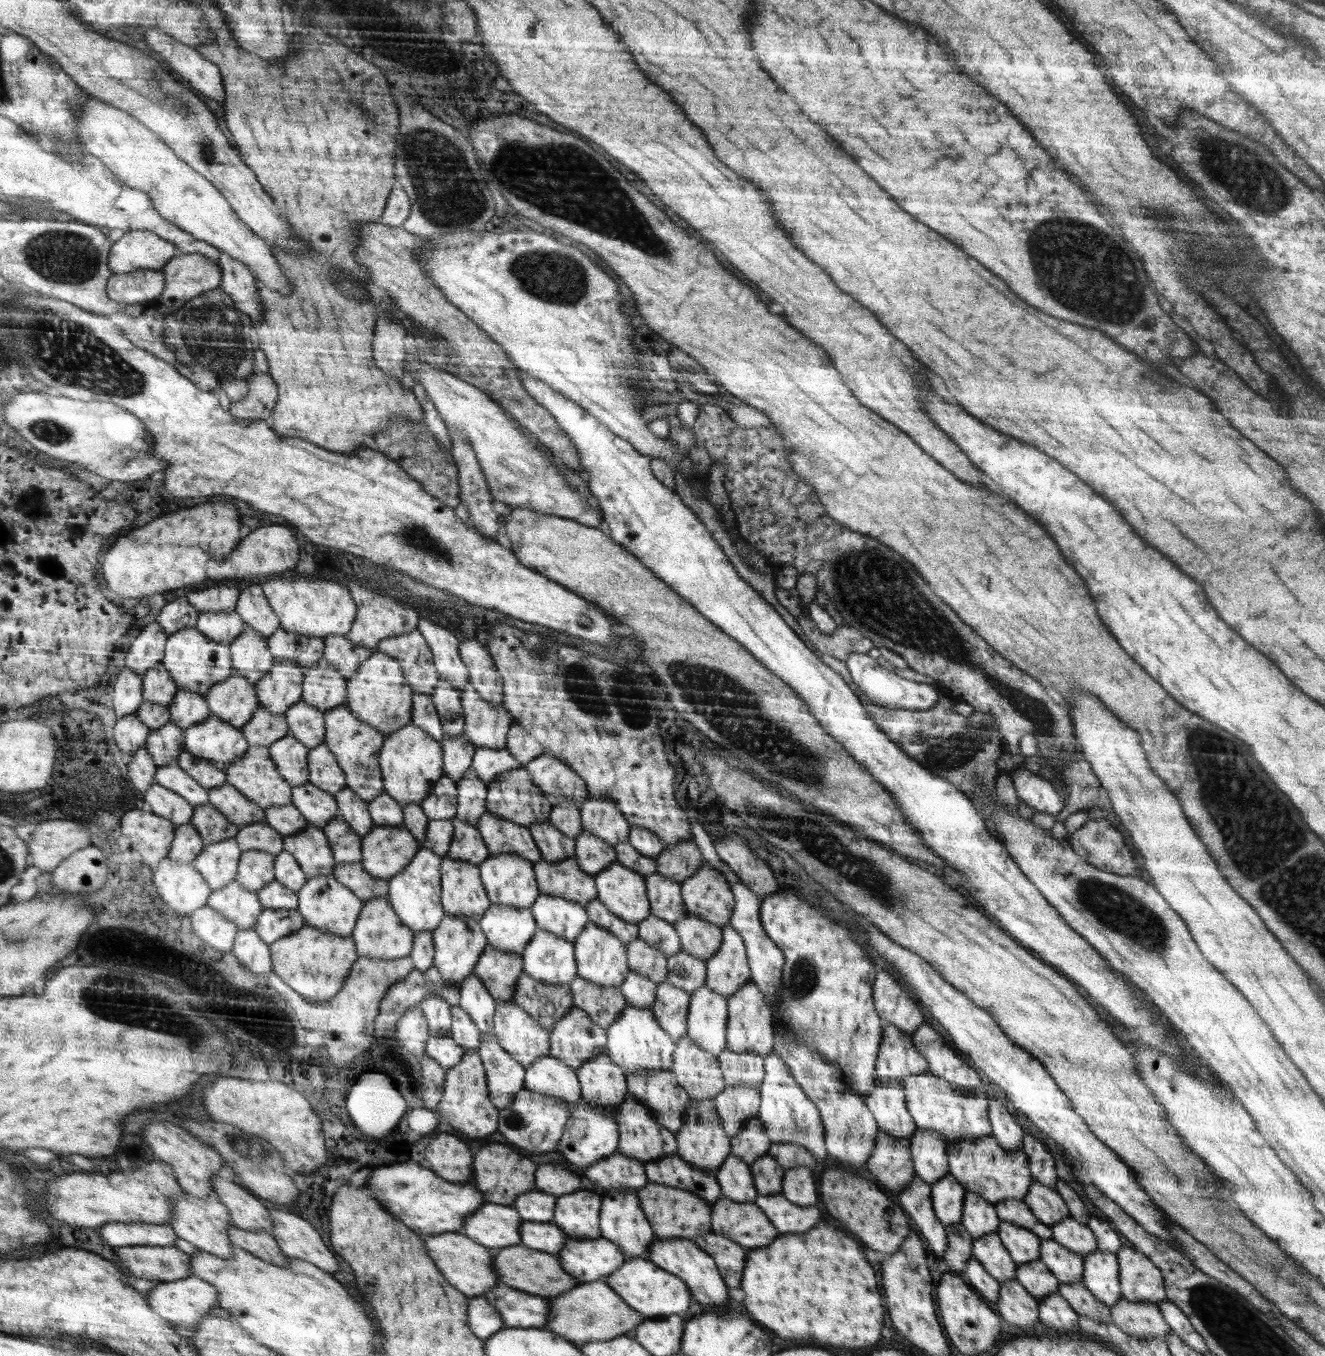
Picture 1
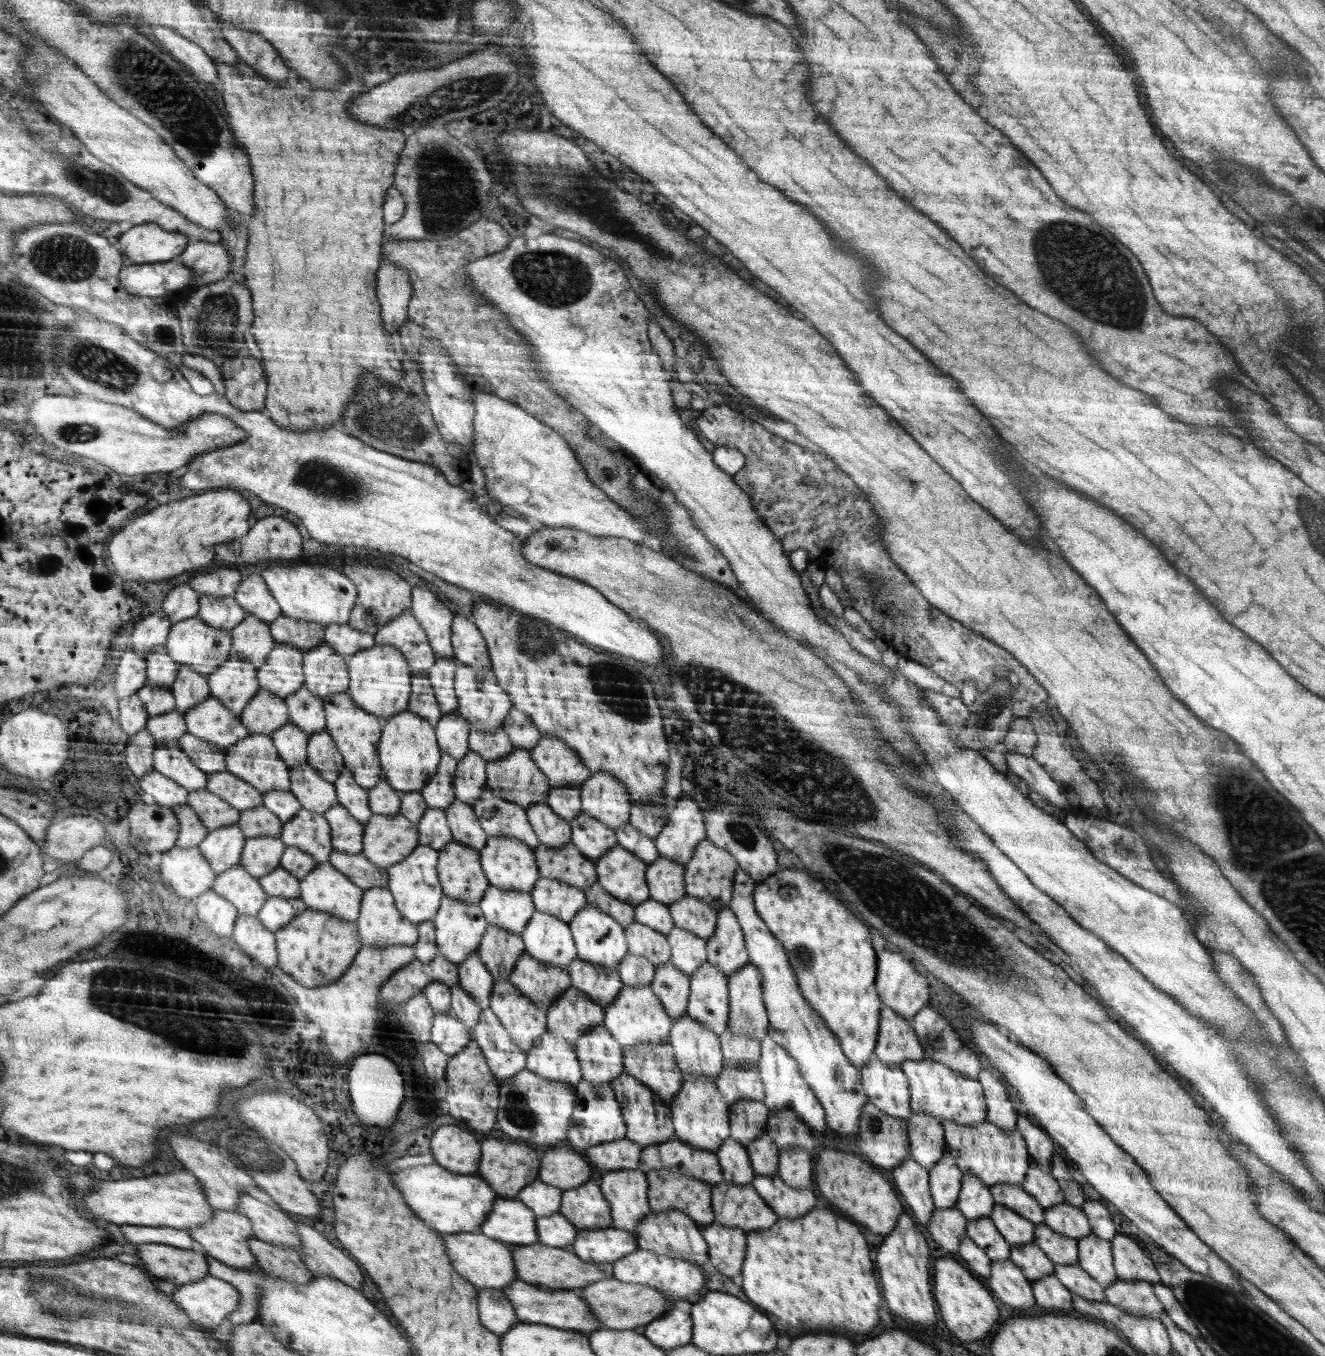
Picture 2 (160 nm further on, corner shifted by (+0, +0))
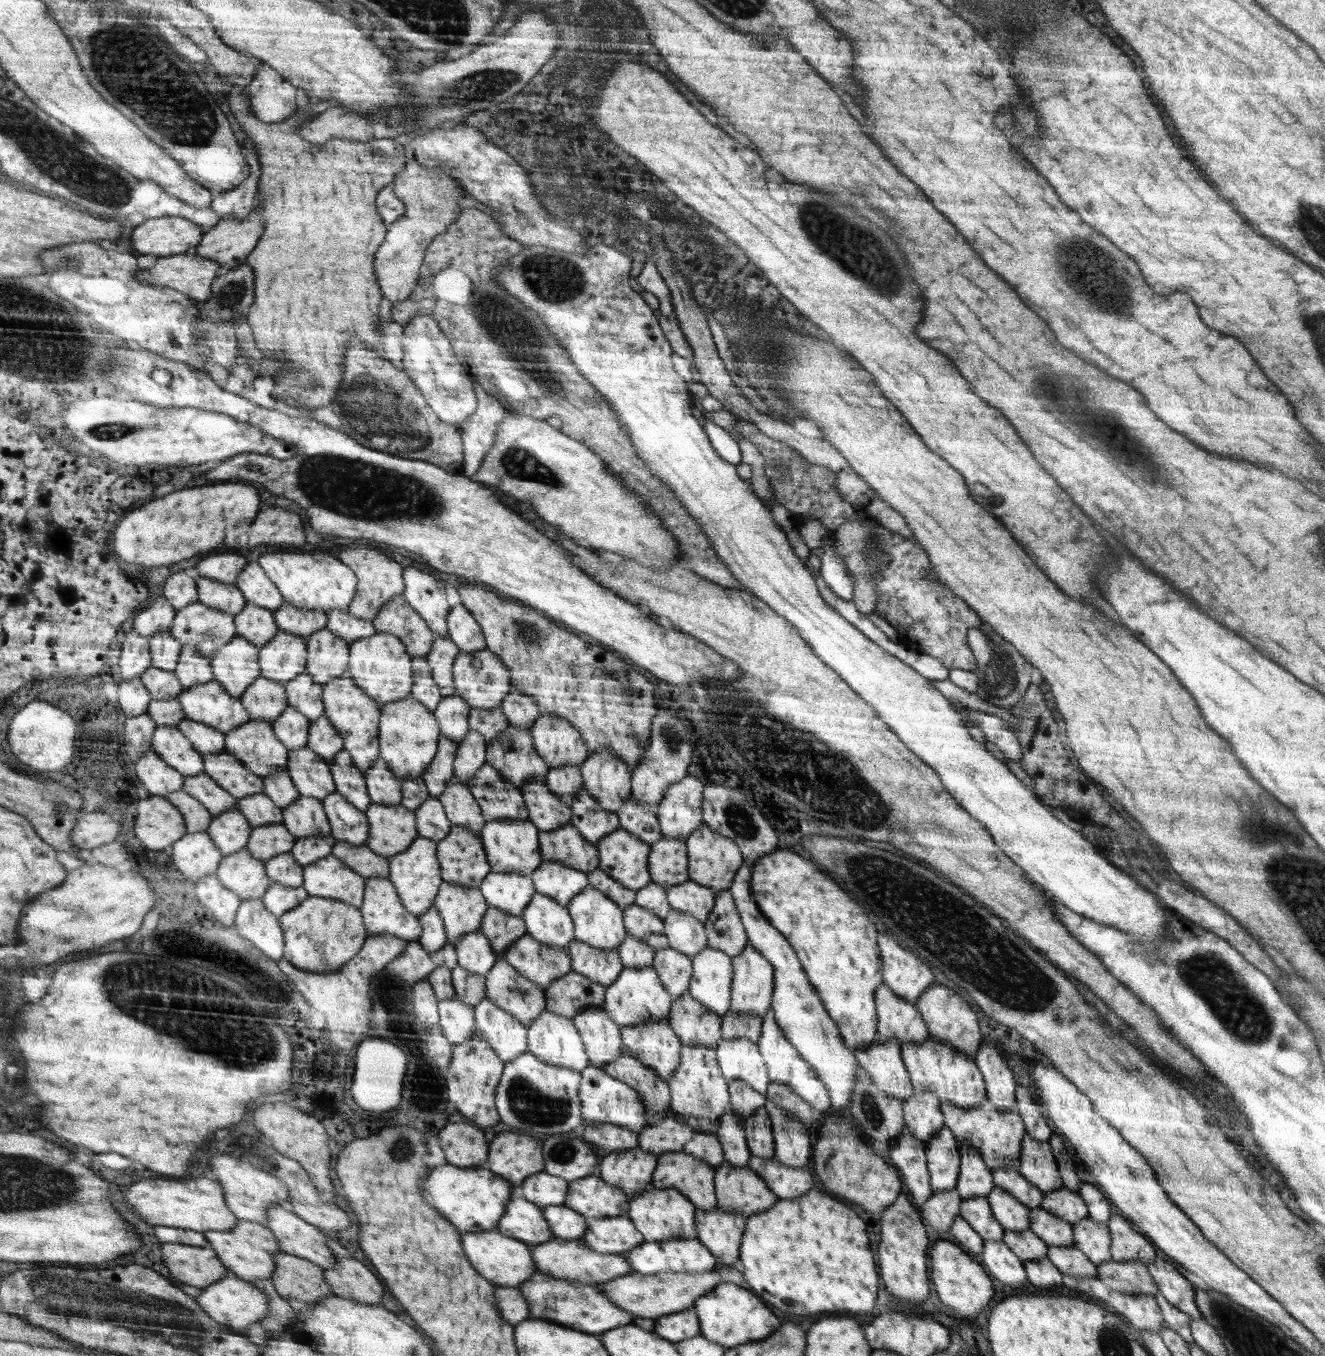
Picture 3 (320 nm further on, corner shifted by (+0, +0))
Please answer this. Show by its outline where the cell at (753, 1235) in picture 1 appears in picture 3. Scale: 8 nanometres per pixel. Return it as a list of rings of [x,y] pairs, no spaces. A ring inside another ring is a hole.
[[[727,1160],[716,1168],[715,1186],[718,1206],[734,1214],[740,1213],[744,1218],[772,1208],[780,1199],[748,1165],[732,1166]]]

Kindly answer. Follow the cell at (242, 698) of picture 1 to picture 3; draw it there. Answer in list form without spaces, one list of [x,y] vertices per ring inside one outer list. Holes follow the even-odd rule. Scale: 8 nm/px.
[[[236,637],[213,658],[216,679],[236,697],[261,675],[259,649],[244,637]]]

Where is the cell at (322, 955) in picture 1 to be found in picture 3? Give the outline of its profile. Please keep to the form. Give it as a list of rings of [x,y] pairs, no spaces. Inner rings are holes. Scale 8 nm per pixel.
[[[309,896],[285,912],[279,922],[286,942],[284,957],[302,970],[312,971],[312,974],[328,974],[338,970],[362,948],[370,936],[359,908],[338,899]]]

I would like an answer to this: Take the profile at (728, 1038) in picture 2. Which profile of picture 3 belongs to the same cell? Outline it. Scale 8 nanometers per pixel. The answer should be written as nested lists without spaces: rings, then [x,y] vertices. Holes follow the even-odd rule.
[[[728,1012],[722,1017],[722,1038],[726,1040],[745,1038],[757,1044],[761,1035],[763,1019],[754,1013]]]

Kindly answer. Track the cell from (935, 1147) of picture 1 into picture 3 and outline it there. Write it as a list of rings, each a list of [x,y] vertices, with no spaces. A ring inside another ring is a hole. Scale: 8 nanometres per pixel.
[[[922,1092],[922,1094],[913,1094],[902,1103],[906,1128],[927,1144],[927,1140],[945,1123],[945,1118],[942,1118],[943,1110],[940,1110],[940,1099],[932,1092]]]

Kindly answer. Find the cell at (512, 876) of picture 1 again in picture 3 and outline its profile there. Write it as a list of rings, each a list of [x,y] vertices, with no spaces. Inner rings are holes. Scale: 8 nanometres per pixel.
[[[529,820],[488,822],[481,832],[481,841],[492,872],[504,871],[530,875],[543,864],[538,844],[539,830]]]

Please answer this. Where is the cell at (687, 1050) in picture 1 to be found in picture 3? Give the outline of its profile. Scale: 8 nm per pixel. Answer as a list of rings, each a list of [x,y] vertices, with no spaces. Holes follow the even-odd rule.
[[[686,991],[674,1000],[671,1006],[670,1023],[680,1038],[682,1044],[702,1045],[715,1050],[715,1046],[719,1044],[722,1038],[722,1018],[719,1014],[711,1011],[707,1006],[704,1006],[700,1001],[692,998],[692,995]]]

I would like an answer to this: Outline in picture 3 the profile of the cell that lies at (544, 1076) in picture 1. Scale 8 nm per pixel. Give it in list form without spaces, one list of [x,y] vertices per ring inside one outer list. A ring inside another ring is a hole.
[[[547,1008],[527,1026],[527,1048],[544,1062],[552,1063],[554,1066],[582,1072],[590,1064],[583,1038],[574,1020]]]

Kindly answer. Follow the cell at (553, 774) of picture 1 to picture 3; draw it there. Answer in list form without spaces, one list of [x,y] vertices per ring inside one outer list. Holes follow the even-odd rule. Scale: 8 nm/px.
[[[543,714],[530,728],[536,750],[550,767],[572,765],[579,768],[590,756],[581,732],[568,719]]]

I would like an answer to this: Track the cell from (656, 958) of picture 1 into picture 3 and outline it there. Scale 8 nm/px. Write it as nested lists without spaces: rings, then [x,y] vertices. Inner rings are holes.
[[[634,903],[623,910],[623,918],[627,934],[648,943],[655,952],[669,946],[663,931],[663,920],[658,915]]]

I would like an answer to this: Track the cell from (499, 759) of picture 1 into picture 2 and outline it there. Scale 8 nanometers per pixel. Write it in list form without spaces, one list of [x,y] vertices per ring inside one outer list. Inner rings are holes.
[[[504,727],[493,731],[469,730],[469,750],[477,752],[486,762],[504,758],[514,750]]]

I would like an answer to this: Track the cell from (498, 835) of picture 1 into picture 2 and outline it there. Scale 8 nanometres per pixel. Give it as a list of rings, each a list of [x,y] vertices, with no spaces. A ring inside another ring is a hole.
[[[487,784],[471,807],[489,837],[516,838],[533,851],[540,846],[539,838],[527,818],[527,811],[516,803],[497,797]]]

